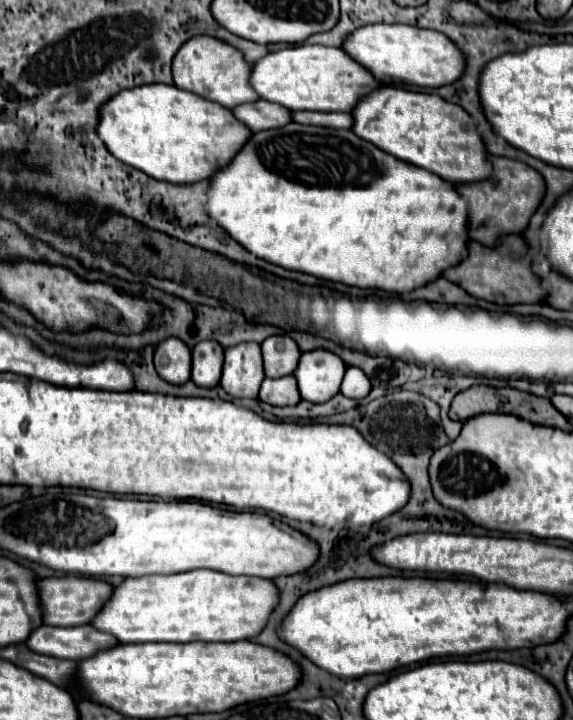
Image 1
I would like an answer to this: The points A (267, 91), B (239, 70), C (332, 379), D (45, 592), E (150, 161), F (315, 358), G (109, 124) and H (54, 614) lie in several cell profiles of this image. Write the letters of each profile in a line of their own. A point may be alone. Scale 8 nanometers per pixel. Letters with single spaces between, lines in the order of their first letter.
A
B
C F
D H
E G

